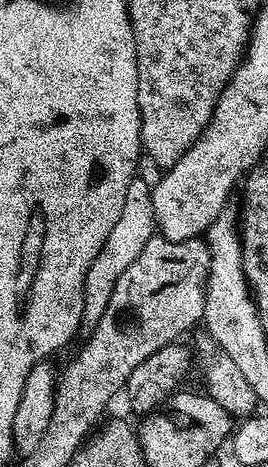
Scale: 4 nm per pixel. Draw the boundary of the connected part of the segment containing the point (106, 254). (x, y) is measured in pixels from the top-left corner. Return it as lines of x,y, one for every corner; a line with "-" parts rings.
133,188
129,190
124,201
124,214
118,216
118,224
114,224
110,236
106,236
106,244
102,244
98,256
94,256
94,264
90,264
90,268
86,272
85,323
95,324
102,316
102,312
114,292
114,284
118,284
122,272
126,272
126,268
130,268
130,264
134,264
134,260
138,260
138,252
142,252
142,248
146,248
146,244
153,238
155,227
156,217
152,214
151,193
147,189

